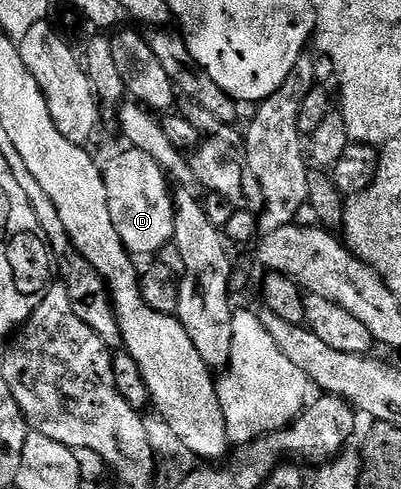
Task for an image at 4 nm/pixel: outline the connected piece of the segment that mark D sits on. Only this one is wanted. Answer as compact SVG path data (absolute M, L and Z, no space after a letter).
M125 148L109 163L104 163L103 173L107 200L111 208L111 221L115 224L115 232L119 232L119 240L134 256L140 254L160 255L164 246L173 240L173 195L170 179L161 165L147 152L139 152Z

